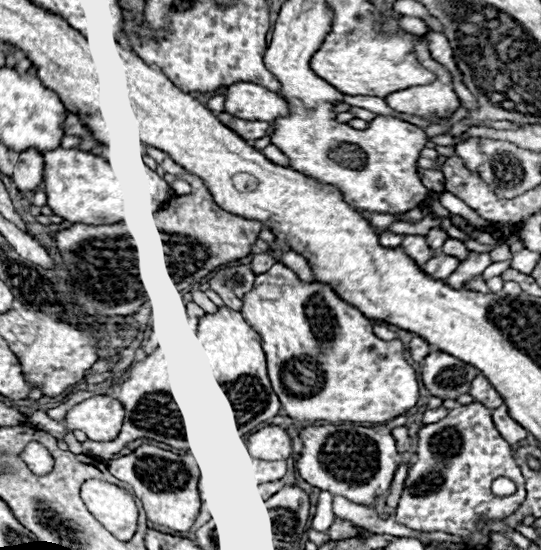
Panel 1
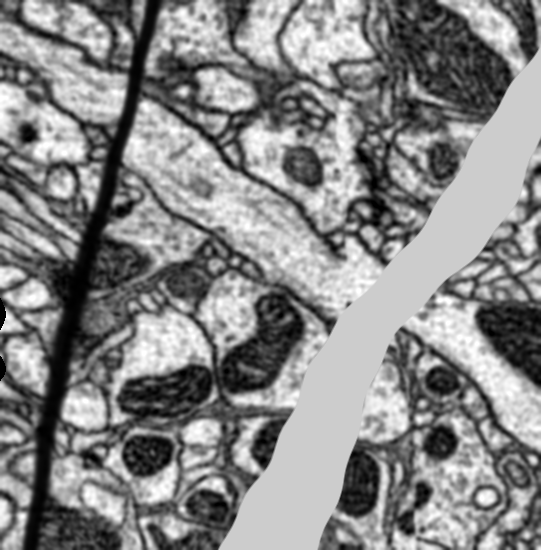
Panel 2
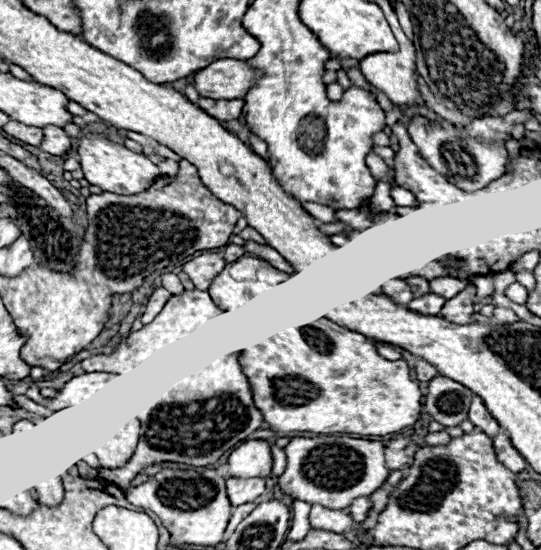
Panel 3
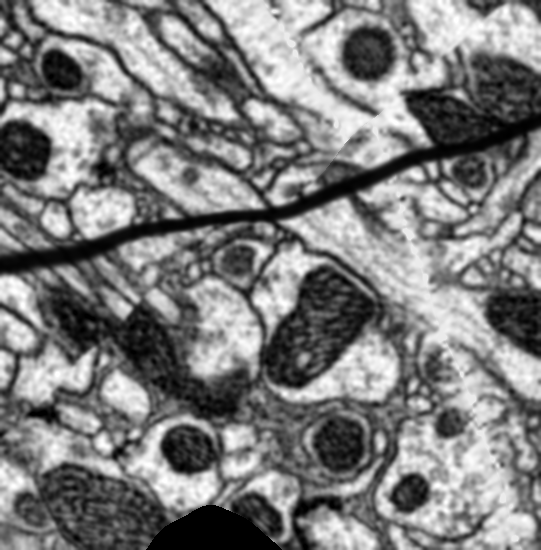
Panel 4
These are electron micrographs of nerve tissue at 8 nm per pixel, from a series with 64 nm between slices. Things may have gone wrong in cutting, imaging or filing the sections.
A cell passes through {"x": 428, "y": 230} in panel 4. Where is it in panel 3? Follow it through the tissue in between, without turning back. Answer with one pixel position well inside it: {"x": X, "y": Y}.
{"x": 430, "y": 304}

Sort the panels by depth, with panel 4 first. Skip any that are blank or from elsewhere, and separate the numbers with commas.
4, 2, 1, 3

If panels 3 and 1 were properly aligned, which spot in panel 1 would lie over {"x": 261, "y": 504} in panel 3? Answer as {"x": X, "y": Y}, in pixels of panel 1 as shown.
{"x": 284, "y": 484}

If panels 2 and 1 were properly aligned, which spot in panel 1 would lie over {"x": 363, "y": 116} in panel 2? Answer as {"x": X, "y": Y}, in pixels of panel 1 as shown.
{"x": 420, "y": 135}

